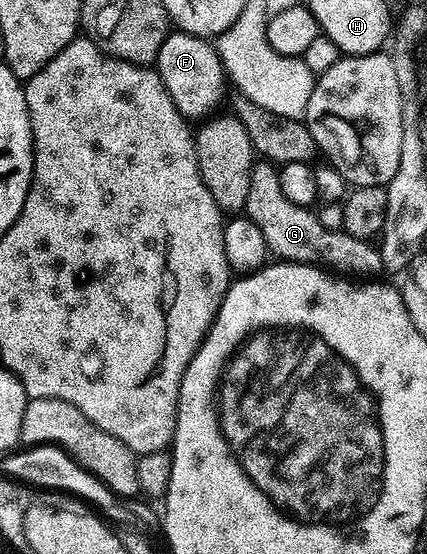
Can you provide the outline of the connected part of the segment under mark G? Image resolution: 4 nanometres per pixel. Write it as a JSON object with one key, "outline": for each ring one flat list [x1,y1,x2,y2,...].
{"outline":[[264,159,256,160,249,175,249,199,245,215,257,223,272,258,283,263,317,265,355,279,367,279,370,273,384,272,379,250,371,241,357,239,339,227,326,229,311,212,308,206,289,203,289,199,285,199,281,192,279,171,274,164]]}

